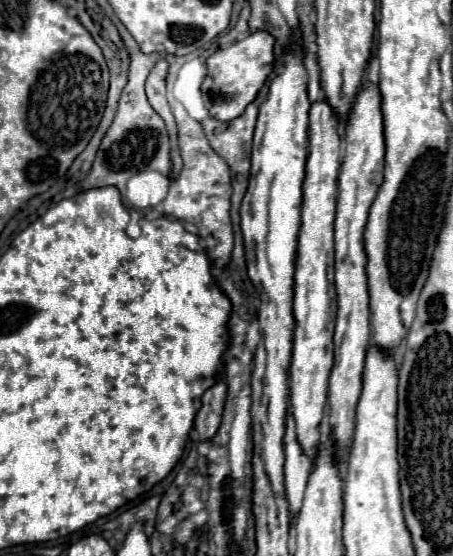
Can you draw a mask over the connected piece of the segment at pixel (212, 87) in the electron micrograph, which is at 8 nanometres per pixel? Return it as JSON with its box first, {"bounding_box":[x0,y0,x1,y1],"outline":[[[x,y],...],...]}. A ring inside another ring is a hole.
{"bounding_box":[202,31,274,121],"outline":[[[266,31],[250,33],[242,41],[226,49],[218,49],[214,55],[210,55],[206,59],[208,75],[202,83],[202,97],[206,109],[210,111],[210,117],[218,121],[232,121],[238,115],[242,115],[246,105],[254,101],[256,93],[270,75],[272,63],[274,63],[274,37]]]}

